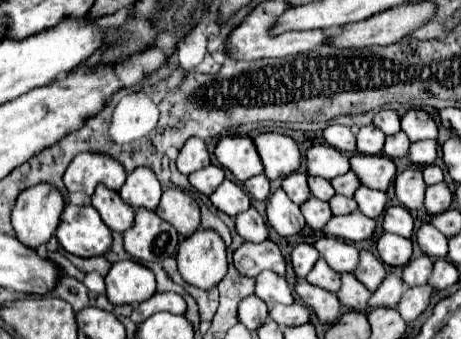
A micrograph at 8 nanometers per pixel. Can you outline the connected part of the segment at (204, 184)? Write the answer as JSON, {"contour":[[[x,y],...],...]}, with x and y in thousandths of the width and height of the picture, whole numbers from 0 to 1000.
{"contour":[[[462,484],[449,490],[449,496],[440,496],[440,501],[427,501],[427,507],[419,507],[419,513],[410,519],[414,549],[419,549],[427,566],[445,572],[445,578],[458,578],[458,572],[466,566],[466,555],[471,555],[484,531],[488,531],[484,501],[479,501],[475,490],[462,490]]]}

